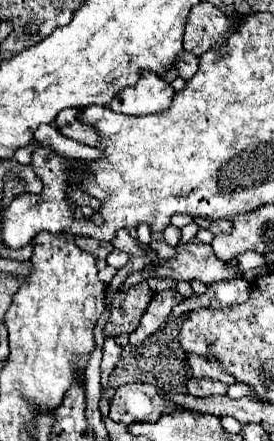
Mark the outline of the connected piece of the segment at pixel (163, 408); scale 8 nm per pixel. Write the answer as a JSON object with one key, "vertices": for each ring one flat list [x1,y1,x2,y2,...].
{"vertices":[[147,383,121,385,111,399,109,417,117,423,135,423,135,421,157,421,161,413,177,409,179,405,163,399,159,389]]}

